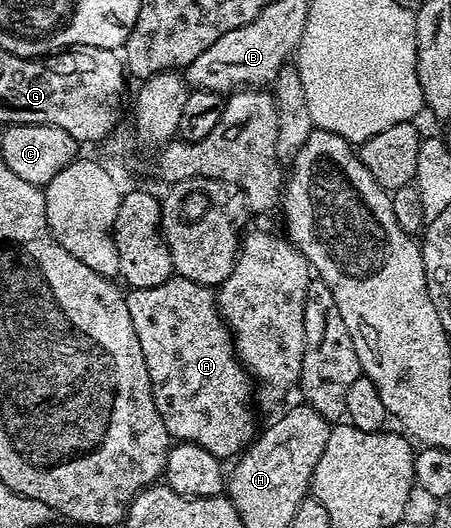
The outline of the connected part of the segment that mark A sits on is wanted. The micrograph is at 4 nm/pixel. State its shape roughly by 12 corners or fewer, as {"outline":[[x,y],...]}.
{"outline":[[205,284],[125,297],[168,434],[223,462],[252,377]]}

